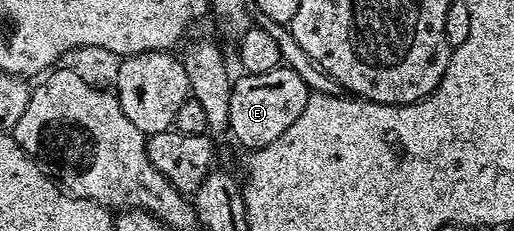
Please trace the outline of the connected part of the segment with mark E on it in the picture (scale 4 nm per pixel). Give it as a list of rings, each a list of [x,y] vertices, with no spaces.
[[[280,65],[271,72],[259,72],[258,74],[242,73],[233,83],[233,91],[231,92],[231,112],[229,113],[228,133],[233,134],[233,138],[241,146],[246,146],[246,151],[262,150],[267,144],[271,144],[271,140],[279,140],[279,136],[283,136],[283,132],[287,132],[287,128],[291,128],[291,124],[295,124],[295,120],[299,120],[299,116],[303,116],[303,108],[307,108],[307,100],[311,93],[307,84],[303,84],[303,80],[299,80],[299,76],[287,65]]]

